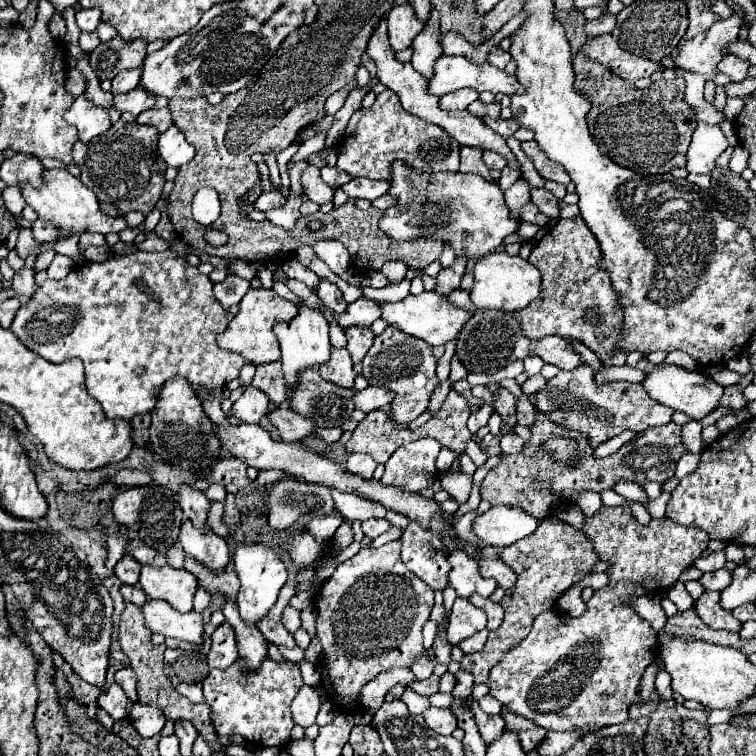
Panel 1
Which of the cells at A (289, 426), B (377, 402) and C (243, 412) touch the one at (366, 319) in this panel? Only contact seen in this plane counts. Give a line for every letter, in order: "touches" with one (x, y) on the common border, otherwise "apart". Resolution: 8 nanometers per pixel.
A: apart
B: apart
C: apart

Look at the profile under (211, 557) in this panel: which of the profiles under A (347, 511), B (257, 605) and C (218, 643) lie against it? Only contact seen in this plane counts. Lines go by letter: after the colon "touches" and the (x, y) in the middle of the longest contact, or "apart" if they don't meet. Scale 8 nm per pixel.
A: apart
B: touches (222, 538)
C: apart

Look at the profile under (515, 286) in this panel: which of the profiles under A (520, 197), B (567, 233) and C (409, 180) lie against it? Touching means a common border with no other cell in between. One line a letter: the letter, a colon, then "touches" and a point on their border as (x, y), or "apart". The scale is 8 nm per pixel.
A: apart
B: touches (540, 286)
C: touches (486, 255)

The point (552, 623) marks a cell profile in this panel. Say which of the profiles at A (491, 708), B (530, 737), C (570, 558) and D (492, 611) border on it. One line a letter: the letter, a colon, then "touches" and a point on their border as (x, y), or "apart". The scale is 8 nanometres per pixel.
A: touches (496, 699)
B: touches (525, 718)
C: touches (519, 643)
D: apart

